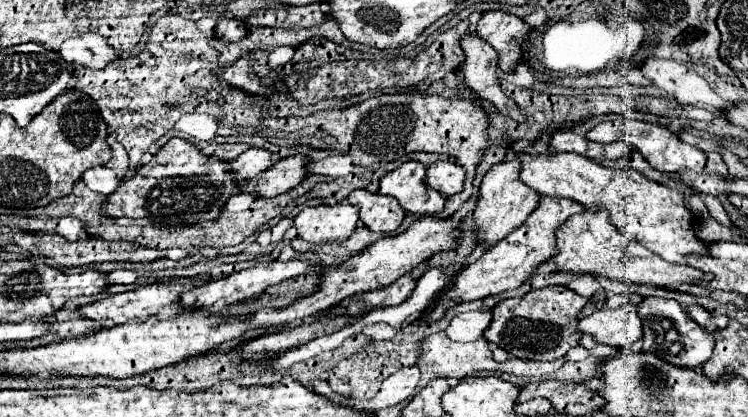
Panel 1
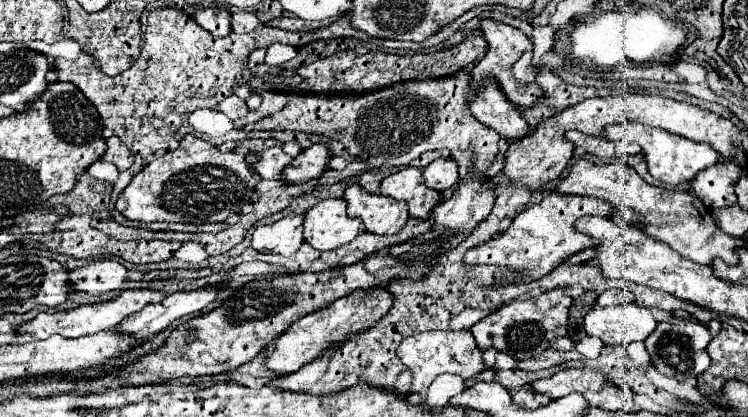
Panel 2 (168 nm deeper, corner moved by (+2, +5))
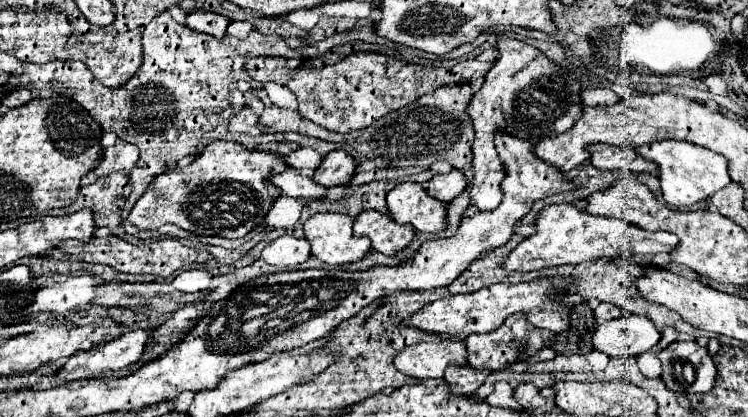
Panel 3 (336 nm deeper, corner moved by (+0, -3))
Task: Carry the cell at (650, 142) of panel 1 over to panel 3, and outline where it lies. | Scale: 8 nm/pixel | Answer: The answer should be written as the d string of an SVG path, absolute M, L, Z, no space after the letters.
M663 140L663 142L639 146L637 152L643 158L653 160L659 166L659 180L661 180L663 198L669 206L675 206L675 208L703 202L731 182L731 178L727 174L727 158L723 158L721 154L711 152L707 148L699 148L695 144L689 144L689 142Z

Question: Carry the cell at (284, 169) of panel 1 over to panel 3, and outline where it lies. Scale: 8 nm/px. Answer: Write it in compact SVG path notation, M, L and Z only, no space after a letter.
M335 150L335 152L329 152L321 166L315 170L315 182L321 184L321 186L345 186L351 182L351 178L355 176L355 168L357 168L357 162L355 158L345 152L345 150Z

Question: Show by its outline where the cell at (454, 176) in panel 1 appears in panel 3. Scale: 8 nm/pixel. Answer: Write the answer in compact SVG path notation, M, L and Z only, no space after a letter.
M459 170L447 174L435 174L427 184L427 194L443 204L449 204L467 188L467 178Z

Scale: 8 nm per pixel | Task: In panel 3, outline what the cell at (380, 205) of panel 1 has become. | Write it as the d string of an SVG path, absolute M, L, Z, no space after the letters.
M367 210L365 214L359 214L355 218L353 234L367 236L373 242L373 250L387 256L401 252L415 238L415 230L411 226L401 226L389 214L375 210Z

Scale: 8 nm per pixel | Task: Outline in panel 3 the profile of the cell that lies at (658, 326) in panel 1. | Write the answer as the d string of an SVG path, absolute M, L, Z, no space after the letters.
M673 342L659 352L663 382L675 394L705 394L715 386L715 364L707 348L693 342Z

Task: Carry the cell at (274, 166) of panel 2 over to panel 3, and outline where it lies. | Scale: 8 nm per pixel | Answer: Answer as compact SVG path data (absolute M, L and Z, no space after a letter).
M289 168L283 174L277 174L271 178L271 182L275 186L281 188L281 192L285 196L295 196L295 198L325 198L327 196L327 188L319 186L313 182L313 170L297 170L297 168Z

